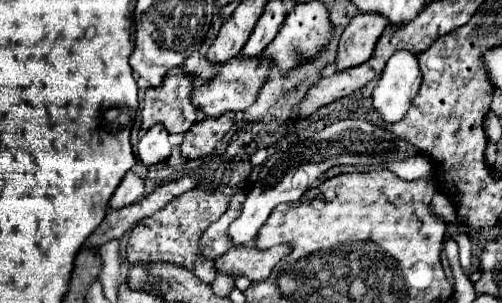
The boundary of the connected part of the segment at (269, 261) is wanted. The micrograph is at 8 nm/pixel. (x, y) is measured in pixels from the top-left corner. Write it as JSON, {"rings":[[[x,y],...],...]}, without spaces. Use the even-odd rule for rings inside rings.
{"rings":[[[237,245],[215,259],[215,267],[227,275],[245,275],[251,281],[263,281],[269,277],[271,269],[289,253],[291,245],[277,245],[263,251],[255,245]]]}

